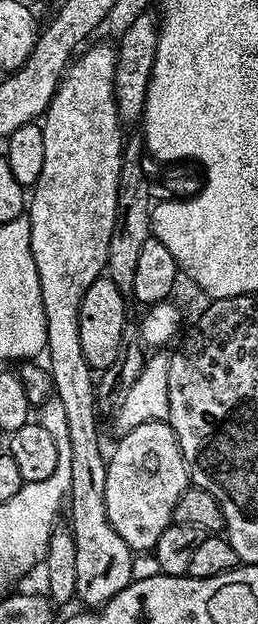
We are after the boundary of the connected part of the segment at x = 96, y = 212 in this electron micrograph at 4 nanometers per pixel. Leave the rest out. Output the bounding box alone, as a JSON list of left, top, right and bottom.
[28,46,136,608]

